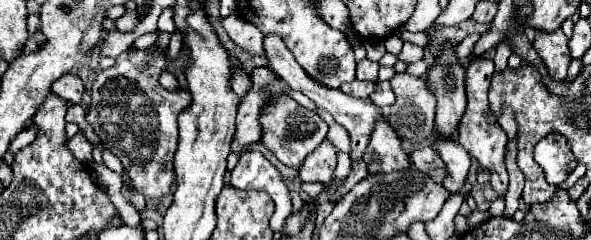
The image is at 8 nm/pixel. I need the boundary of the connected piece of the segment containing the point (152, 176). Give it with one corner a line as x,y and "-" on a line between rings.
157,44
147,50
129,48
121,52
115,60
113,68
101,70
91,86
91,104
87,112
87,122
93,126
95,134
101,138
101,142
121,160
123,168
127,170
127,176
133,180
133,186
139,194
149,198
161,198
171,190
171,182
175,180
173,172
173,156
177,150
177,116
189,106
189,92
187,88
167,90
159,84
159,76
165,70
167,54

